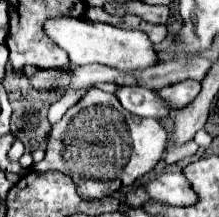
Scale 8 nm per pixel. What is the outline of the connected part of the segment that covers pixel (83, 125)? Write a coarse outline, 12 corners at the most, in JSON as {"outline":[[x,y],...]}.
{"outline":[[92,87],[52,125],[30,169],[100,199],[152,171],[158,119]]}

